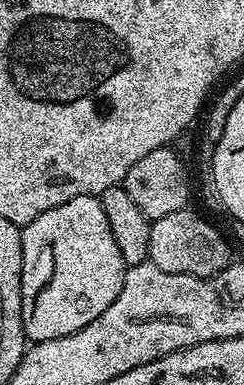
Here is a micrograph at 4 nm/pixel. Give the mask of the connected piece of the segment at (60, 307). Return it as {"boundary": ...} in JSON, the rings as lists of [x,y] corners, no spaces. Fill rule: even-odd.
{"boundary":[[[79,196],[38,214],[34,222],[22,228],[22,274],[20,275],[20,293],[22,294],[22,322],[24,334],[29,341],[53,340],[74,334],[82,330],[122,290],[126,265],[114,234],[110,234],[110,222],[106,222],[106,210],[102,210],[99,196]]]}

